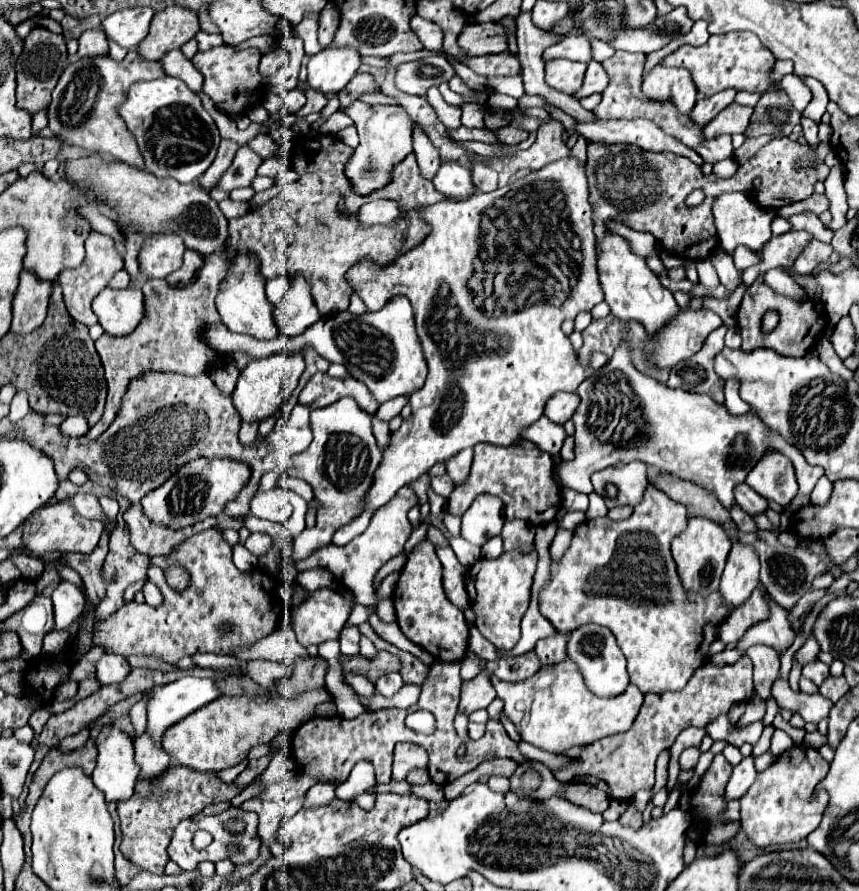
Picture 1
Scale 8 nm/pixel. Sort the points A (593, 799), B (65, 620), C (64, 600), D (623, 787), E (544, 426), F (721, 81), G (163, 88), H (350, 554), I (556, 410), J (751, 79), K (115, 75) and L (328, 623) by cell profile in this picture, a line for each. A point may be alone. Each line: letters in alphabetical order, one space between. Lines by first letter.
A
B C
D
E
F J
G
H
I
K
L

